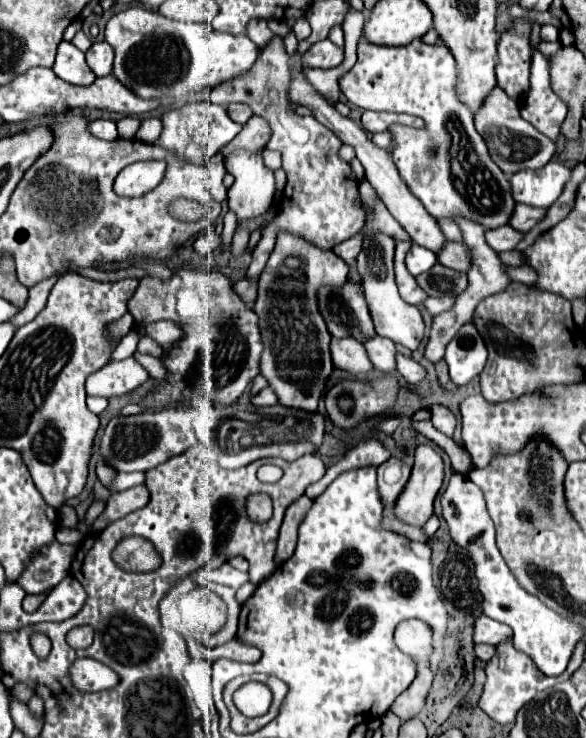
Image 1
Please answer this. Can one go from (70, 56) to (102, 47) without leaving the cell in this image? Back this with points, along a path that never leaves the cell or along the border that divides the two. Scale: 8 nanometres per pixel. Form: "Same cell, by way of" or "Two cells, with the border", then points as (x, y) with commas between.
Two cells, with the border (85, 53), (87, 64), (91, 67), (91, 72), (95, 74), (96, 78)

